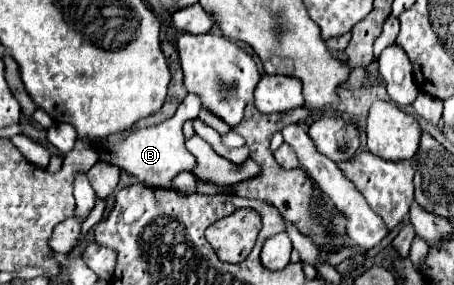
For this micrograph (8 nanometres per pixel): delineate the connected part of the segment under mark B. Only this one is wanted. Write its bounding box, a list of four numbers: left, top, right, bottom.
[100,95,202,187]

